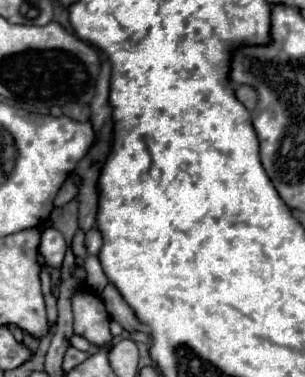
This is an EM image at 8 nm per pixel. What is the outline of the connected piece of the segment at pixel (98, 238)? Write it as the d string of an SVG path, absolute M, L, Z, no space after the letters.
M92 227L86 233L86 249L88 249L90 255L98 255L100 247L102 247L102 235L100 235L100 231L96 227Z

